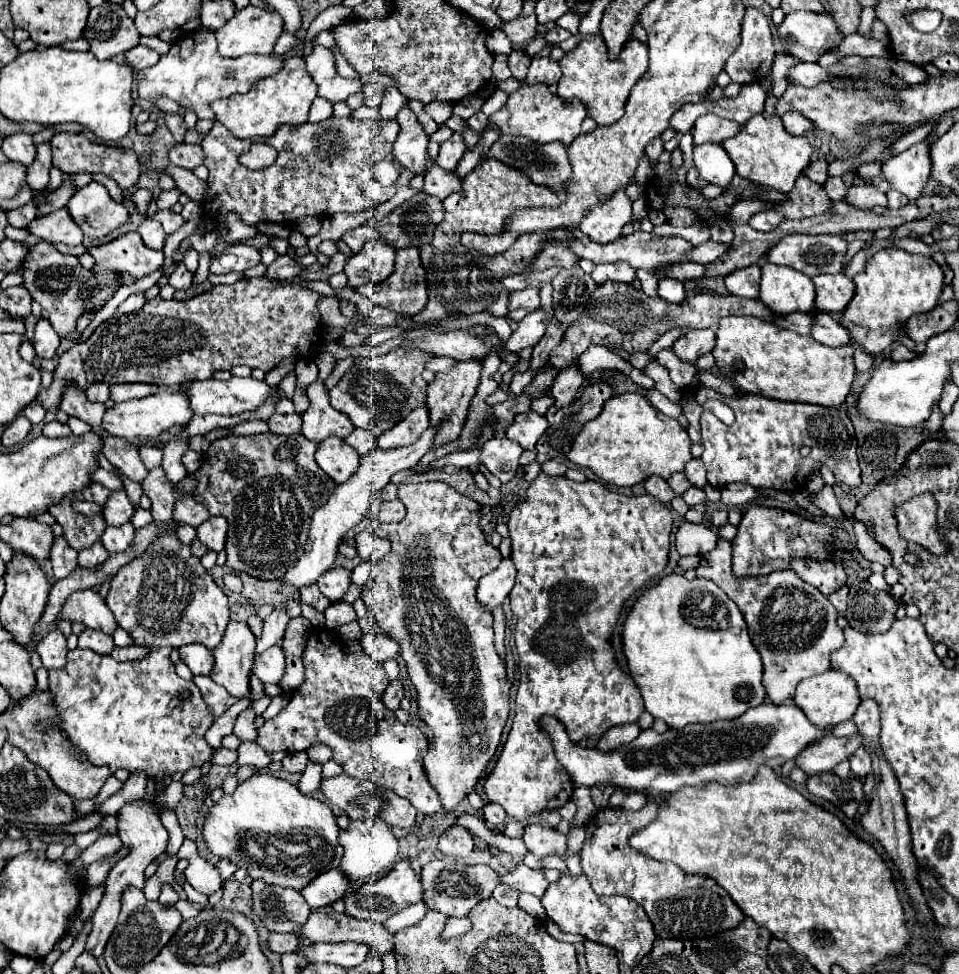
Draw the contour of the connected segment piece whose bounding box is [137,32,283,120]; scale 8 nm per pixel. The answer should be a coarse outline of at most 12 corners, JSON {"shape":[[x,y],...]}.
{"shape":[[195,32],[137,74],[167,96],[215,120],[213,100],[251,90],[283,58],[221,58]]}

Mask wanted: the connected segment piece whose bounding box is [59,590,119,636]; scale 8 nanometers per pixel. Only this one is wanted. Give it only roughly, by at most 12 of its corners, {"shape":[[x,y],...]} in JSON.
{"shape":[[95,590],[71,594],[59,618],[109,636],[119,626]]}

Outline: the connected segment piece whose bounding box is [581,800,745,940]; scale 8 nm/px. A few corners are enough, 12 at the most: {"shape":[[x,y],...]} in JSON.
{"shape":[[605,808],[589,820],[583,874],[627,896],[659,938],[713,938],[745,916],[707,876],[635,852],[655,820]]}

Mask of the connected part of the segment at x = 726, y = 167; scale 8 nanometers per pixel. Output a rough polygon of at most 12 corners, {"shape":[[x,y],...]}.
{"shape":[[721,144],[693,150],[703,180],[727,188],[735,166]]}

